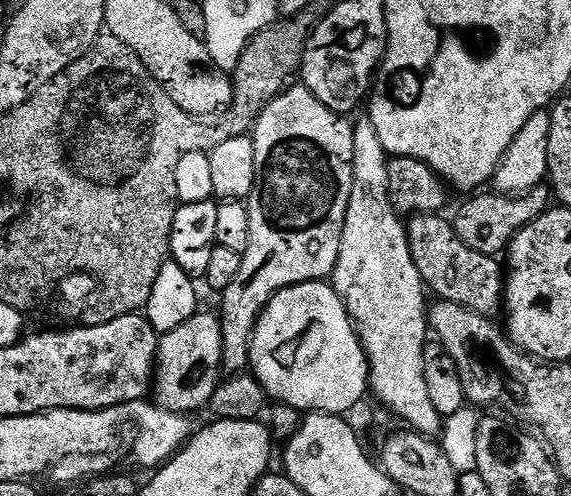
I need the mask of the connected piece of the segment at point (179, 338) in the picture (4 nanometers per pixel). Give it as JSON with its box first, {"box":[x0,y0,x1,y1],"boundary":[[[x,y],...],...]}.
{"box":[153,311,221,414],"boundary":[[[196,311],[177,330],[165,332],[159,338],[159,353],[155,355],[155,379],[153,381],[153,400],[159,407],[170,412],[192,414],[198,408],[206,409],[213,398],[213,390],[221,379],[221,322],[214,311]]]}

